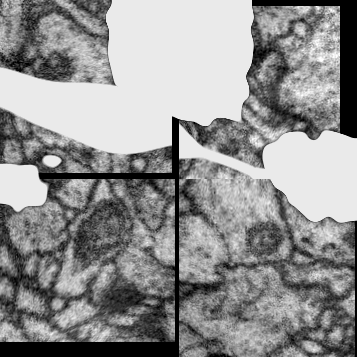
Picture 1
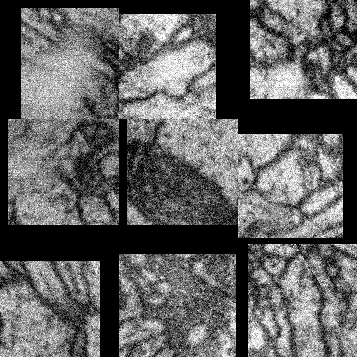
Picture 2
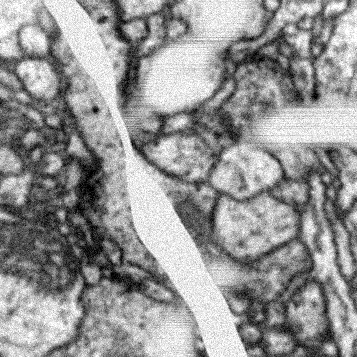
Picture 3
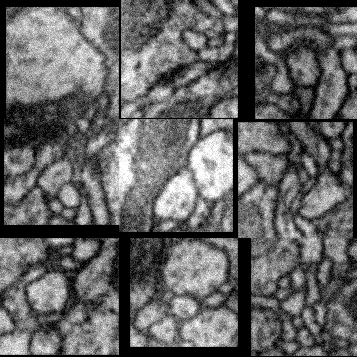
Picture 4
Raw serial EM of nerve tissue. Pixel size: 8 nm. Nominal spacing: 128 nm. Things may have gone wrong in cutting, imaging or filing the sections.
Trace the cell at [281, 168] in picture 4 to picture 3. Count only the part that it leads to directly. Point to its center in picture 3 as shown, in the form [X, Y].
[295, 191]

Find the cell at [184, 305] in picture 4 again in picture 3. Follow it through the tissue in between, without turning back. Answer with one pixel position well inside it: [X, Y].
[175, 28]

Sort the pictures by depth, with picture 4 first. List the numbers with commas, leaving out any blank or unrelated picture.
4, 3, 2, 1

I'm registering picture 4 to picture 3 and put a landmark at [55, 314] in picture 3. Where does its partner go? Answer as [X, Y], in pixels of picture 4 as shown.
[84, 55]

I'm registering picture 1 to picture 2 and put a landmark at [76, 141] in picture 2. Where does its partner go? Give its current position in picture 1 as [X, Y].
[84, 201]

